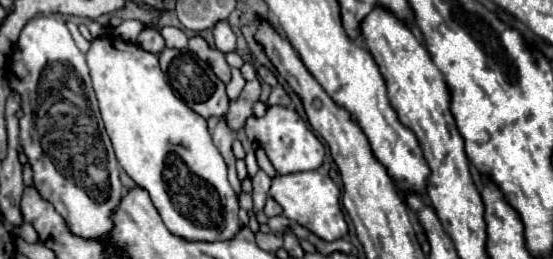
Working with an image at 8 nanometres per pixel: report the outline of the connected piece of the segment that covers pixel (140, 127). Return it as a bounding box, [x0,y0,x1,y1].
[87,36,241,240]

